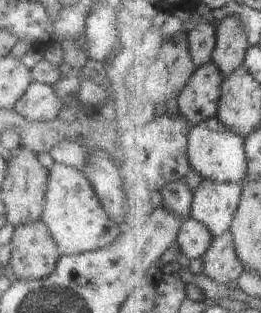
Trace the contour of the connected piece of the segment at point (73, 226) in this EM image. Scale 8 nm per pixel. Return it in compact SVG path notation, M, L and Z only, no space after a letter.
M55 163L47 172L47 190L41 222L46 226L61 255L76 255L96 251L110 245L122 233L101 208L97 192L81 171Z

